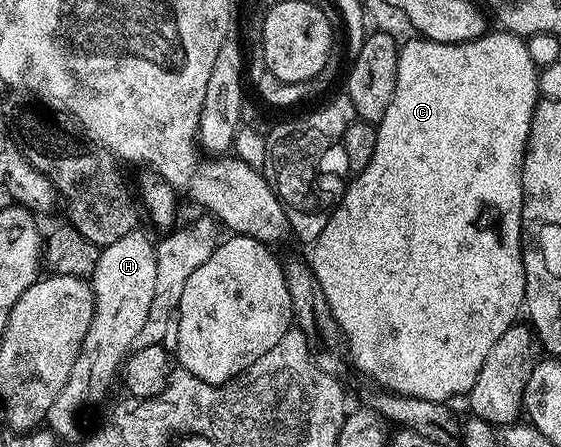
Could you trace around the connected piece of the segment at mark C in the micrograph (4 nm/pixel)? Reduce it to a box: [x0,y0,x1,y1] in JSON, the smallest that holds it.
[311,31,539,403]

